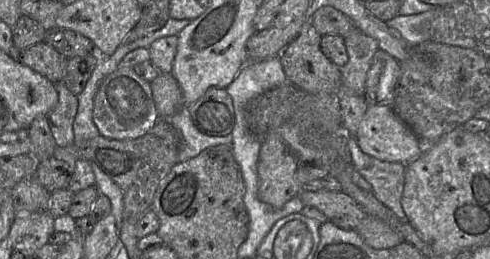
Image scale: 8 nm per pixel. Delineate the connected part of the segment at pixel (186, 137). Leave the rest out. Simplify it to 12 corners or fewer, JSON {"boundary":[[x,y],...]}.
{"boundary":[[188,106],[166,119],[179,137],[179,161],[207,148],[231,145],[231,136],[208,136],[192,122]]}

